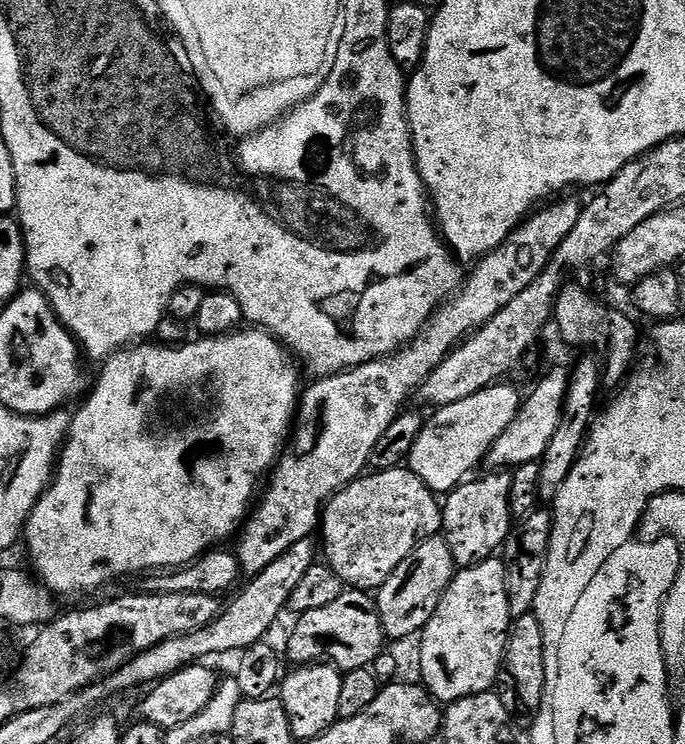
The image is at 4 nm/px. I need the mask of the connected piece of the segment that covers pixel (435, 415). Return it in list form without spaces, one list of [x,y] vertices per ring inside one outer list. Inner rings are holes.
[[[497,382],[488,388],[478,390],[478,394],[470,394],[470,398],[462,398],[462,402],[450,402],[450,406],[435,409],[431,413],[432,417],[429,415],[425,419],[424,429],[418,434],[418,442],[414,442],[414,446],[410,450],[406,461],[407,467],[411,468],[414,474],[418,474],[418,478],[422,478],[422,482],[426,482],[426,486],[431,492],[437,494],[452,492],[477,471],[475,468],[479,464],[485,463],[490,446],[494,446],[494,442],[498,442],[498,438],[502,438],[506,426],[510,426],[510,422],[514,422],[521,403],[522,396],[519,396],[508,385],[508,382]]]

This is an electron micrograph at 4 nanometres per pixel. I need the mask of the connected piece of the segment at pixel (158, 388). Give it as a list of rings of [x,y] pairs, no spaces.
[[[255,326],[247,330],[249,332],[237,330],[223,336],[204,336],[196,338],[200,340],[193,339],[179,346],[169,346],[161,342],[140,342],[108,357],[101,367],[105,368],[96,380],[96,389],[72,416],[68,439],[64,441],[64,447],[60,450],[52,482],[29,514],[28,525],[24,528],[22,540],[23,543],[28,543],[28,556],[32,559],[33,568],[31,571],[51,595],[57,598],[80,596],[83,592],[104,588],[111,580],[120,580],[123,576],[182,568],[203,556],[205,552],[213,551],[219,545],[216,544],[219,540],[228,540],[231,536],[233,539],[239,533],[258,496],[256,479],[259,476],[267,477],[271,473],[286,447],[286,441],[294,427],[298,401],[302,395],[301,373],[298,371],[297,361],[283,343],[272,333]]]

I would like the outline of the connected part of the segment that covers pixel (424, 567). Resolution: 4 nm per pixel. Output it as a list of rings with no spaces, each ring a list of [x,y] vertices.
[[[437,534],[428,540],[419,541],[414,551],[396,567],[394,574],[390,574],[390,578],[386,578],[386,582],[375,593],[376,613],[380,615],[385,637],[393,642],[423,632],[457,571],[450,546],[444,541],[443,535]]]

